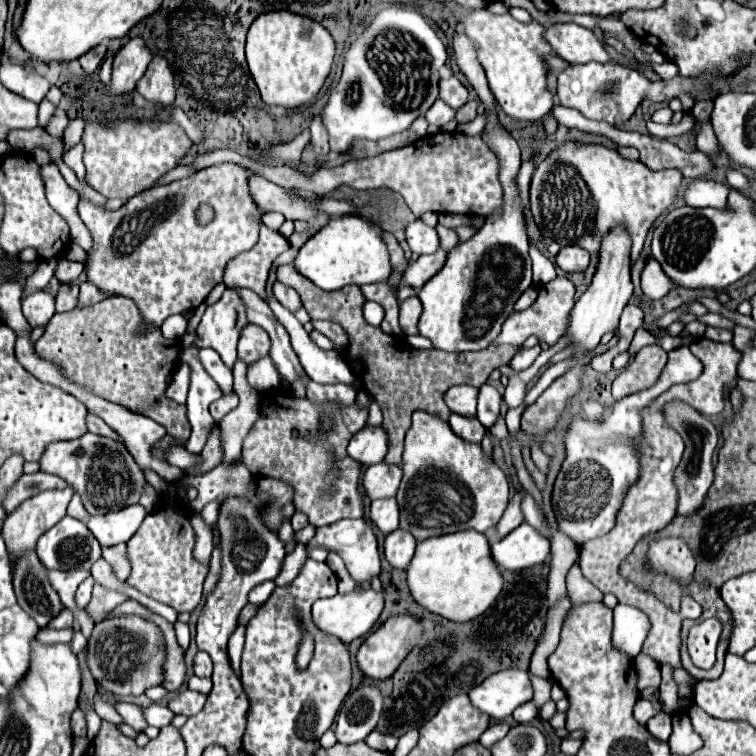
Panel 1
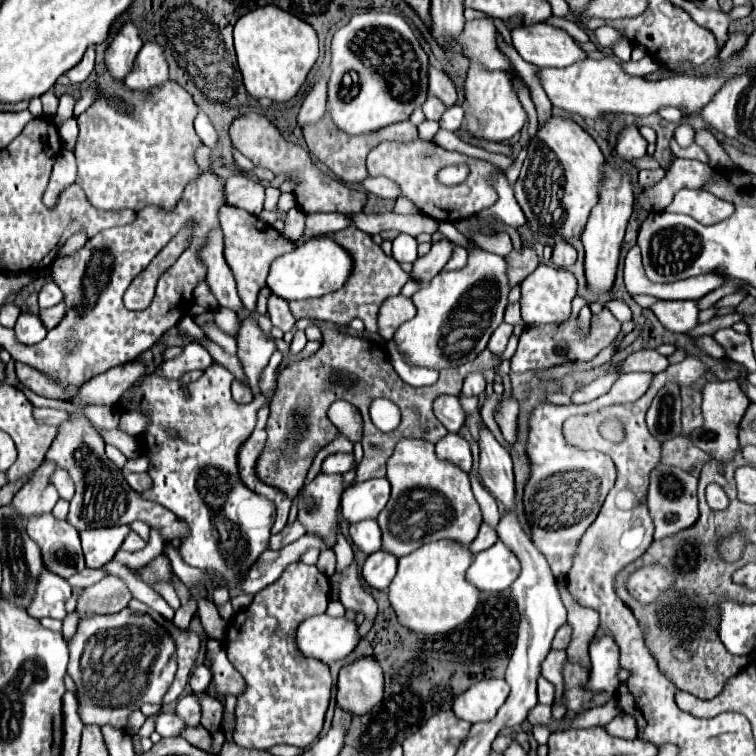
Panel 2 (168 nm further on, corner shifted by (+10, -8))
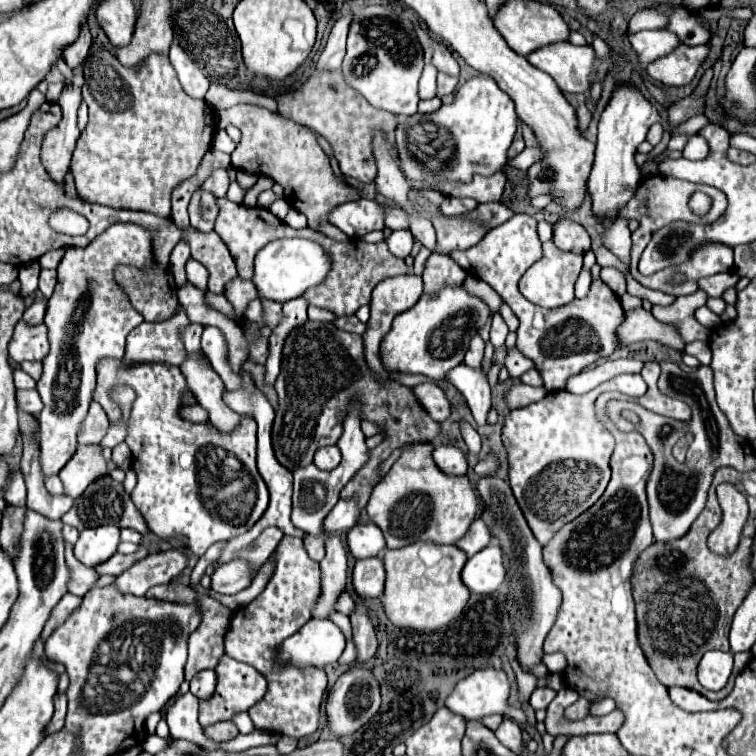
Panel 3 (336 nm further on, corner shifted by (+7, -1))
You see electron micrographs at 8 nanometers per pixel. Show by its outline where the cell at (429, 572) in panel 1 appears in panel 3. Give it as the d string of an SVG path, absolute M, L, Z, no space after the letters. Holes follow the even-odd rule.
M419 541L401 549L385 549L385 591L381 595L387 619L397 627L415 631L435 631L461 615L469 589L461 581L461 569L467 555L455 545L437 545Z

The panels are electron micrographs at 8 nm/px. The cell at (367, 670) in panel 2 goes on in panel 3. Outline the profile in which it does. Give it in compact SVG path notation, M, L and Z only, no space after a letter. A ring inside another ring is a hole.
M351 667L347 673L343 673L333 689L327 695L327 727L331 735L335 737L345 737L355 733L359 727L363 727L379 709L381 705L381 695L379 695L379 683L373 677L369 669L363 667Z

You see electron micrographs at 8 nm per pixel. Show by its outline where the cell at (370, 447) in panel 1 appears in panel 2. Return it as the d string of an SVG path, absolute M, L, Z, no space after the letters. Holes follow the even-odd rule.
M336 452L330 454L324 462L322 462L322 470L326 474L344 474L348 470L352 470L356 466L354 454L346 454L346 452Z

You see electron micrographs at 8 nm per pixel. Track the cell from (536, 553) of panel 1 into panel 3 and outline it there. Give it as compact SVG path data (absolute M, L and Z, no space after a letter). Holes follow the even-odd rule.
M487 545L469 557L461 571L461 581L471 593L477 595L489 595L497 591L505 581L503 553L495 545Z

